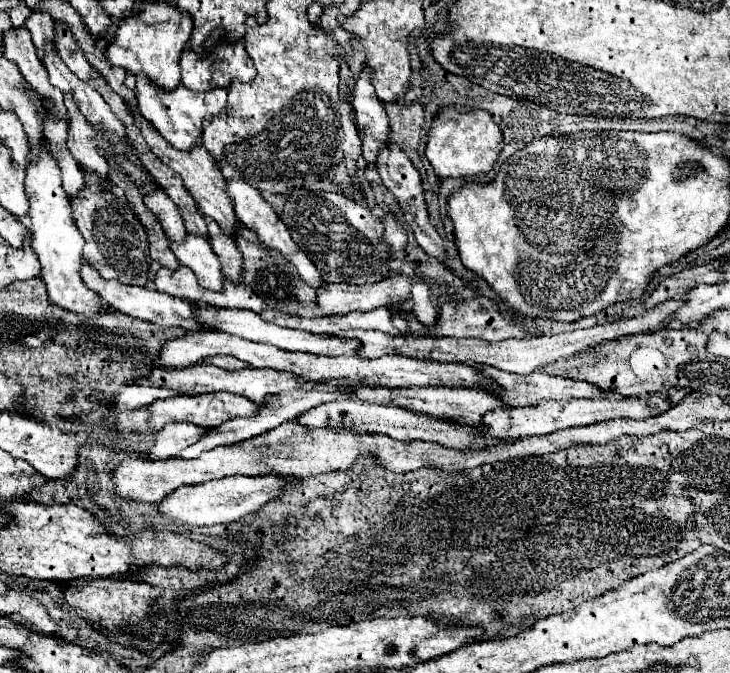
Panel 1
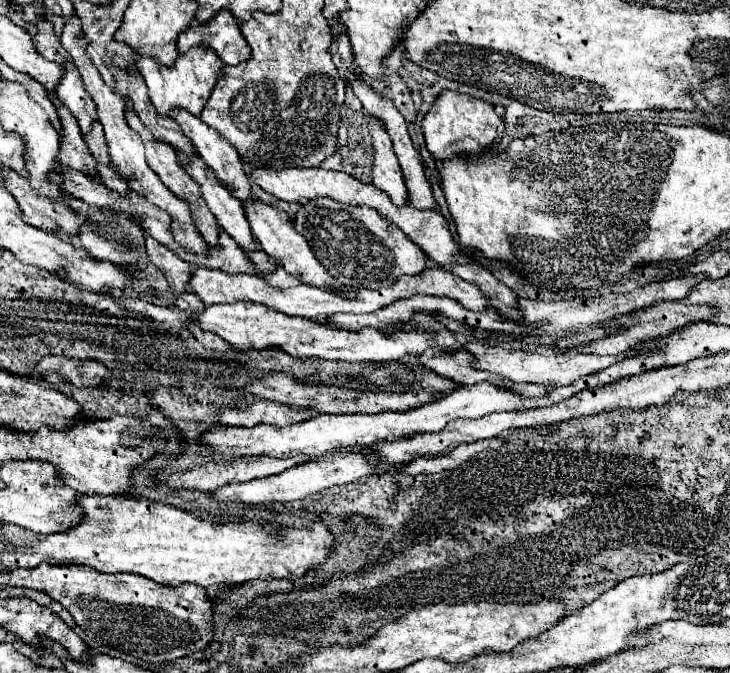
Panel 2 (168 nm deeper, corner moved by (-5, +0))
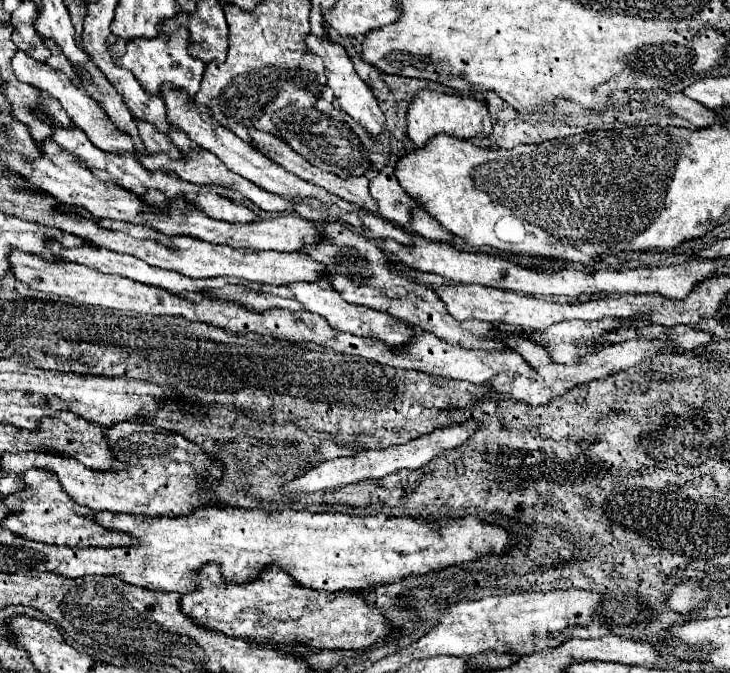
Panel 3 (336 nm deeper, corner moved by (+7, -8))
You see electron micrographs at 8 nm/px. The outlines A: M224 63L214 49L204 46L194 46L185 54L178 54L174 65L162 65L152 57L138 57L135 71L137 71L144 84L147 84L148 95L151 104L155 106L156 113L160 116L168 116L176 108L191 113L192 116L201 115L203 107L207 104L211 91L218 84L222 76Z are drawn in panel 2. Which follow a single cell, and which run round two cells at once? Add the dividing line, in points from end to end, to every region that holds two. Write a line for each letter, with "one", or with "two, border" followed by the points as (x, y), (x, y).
A: one

